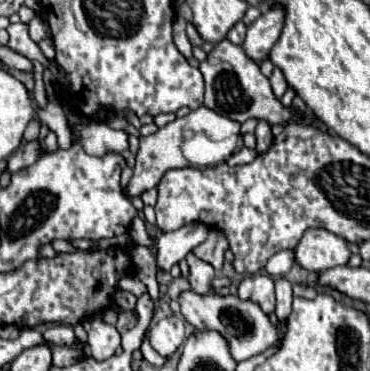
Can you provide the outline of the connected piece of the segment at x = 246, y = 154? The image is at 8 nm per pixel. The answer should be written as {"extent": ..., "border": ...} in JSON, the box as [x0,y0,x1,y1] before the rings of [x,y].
{"extent":[226,146,256,166],"border":[[[242,146],[240,150],[236,150],[228,160],[226,160],[226,164],[228,166],[238,166],[238,164],[248,164],[248,162],[252,162],[254,158],[256,158],[256,150],[250,150],[250,148],[246,148],[246,146]]]}

